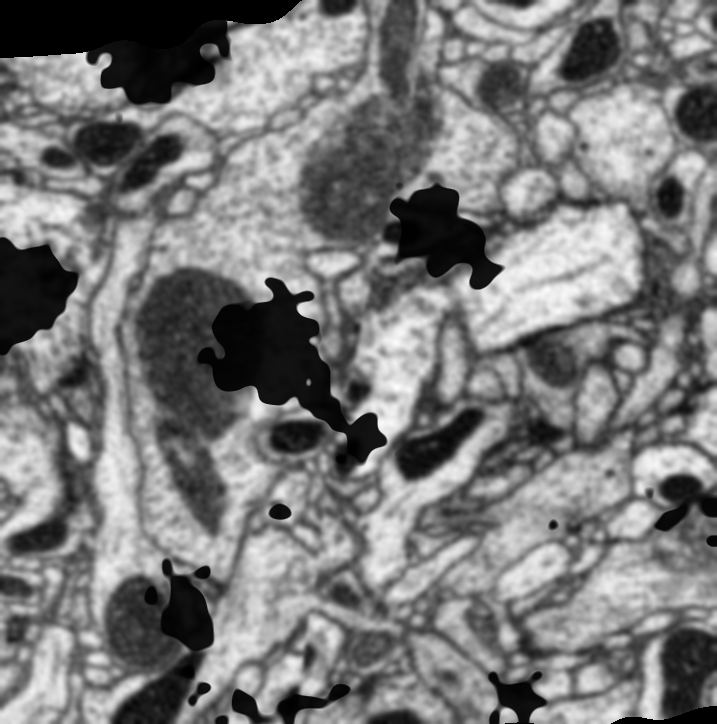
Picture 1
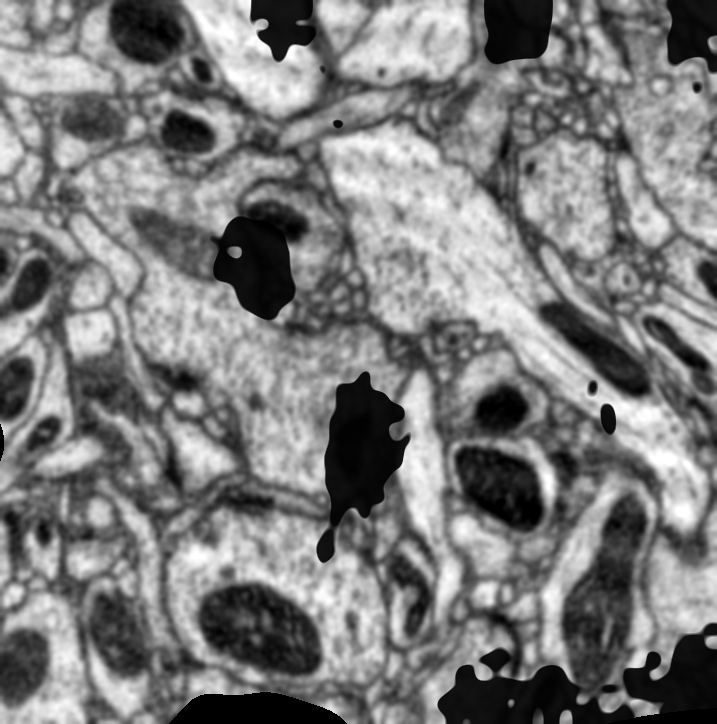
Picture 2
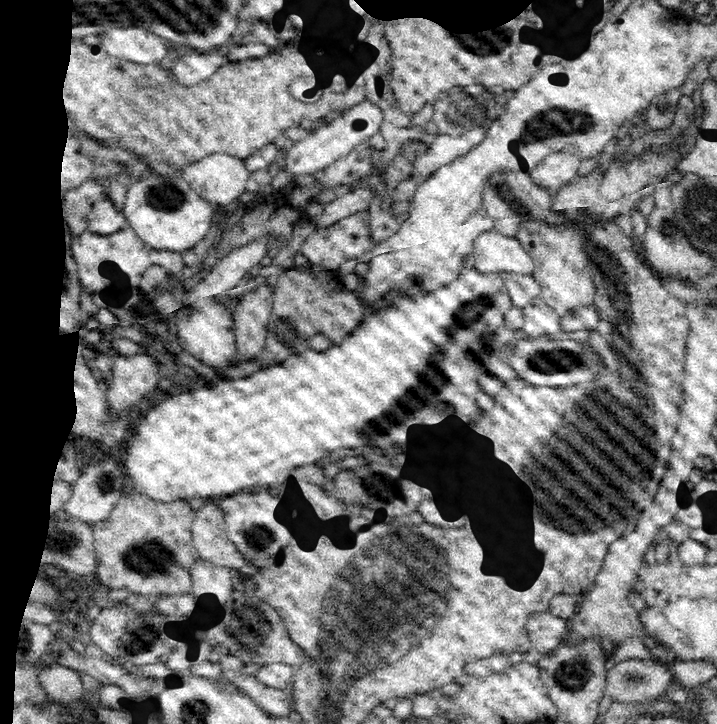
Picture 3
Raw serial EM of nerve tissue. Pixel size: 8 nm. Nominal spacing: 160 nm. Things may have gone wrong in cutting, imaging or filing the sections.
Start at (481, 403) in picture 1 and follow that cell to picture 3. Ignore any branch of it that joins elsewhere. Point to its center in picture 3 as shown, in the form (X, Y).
(578, 107)

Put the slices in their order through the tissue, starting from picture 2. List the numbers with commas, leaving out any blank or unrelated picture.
2, 3, 1

